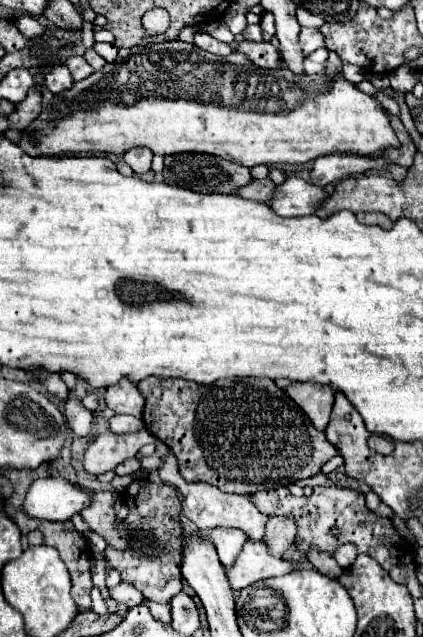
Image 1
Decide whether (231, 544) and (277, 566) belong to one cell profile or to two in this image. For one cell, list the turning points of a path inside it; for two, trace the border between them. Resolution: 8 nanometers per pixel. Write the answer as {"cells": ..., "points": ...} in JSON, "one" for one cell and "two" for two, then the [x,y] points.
{"cells":"two","points":[[226,571],[229,571],[235,565],[235,560],[239,557],[240,551],[243,549],[244,543],[250,539]]}

